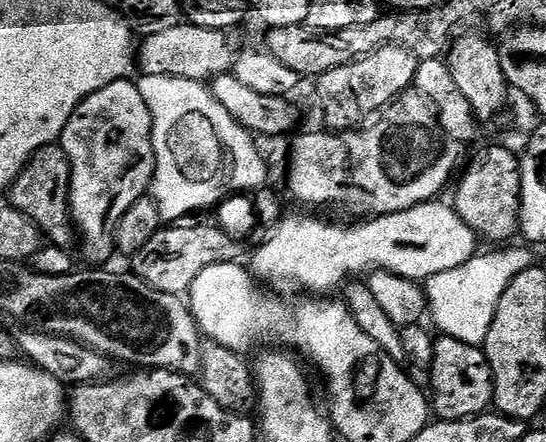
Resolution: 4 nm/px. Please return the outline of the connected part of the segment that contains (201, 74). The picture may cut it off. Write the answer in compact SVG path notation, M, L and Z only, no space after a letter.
M186 22L173 26L169 30L161 30L161 34L143 36L137 48L137 68L144 76L180 76L186 80L200 82L210 81L232 71L237 48L231 45L230 35L227 32L209 30L205 26L193 26Z

